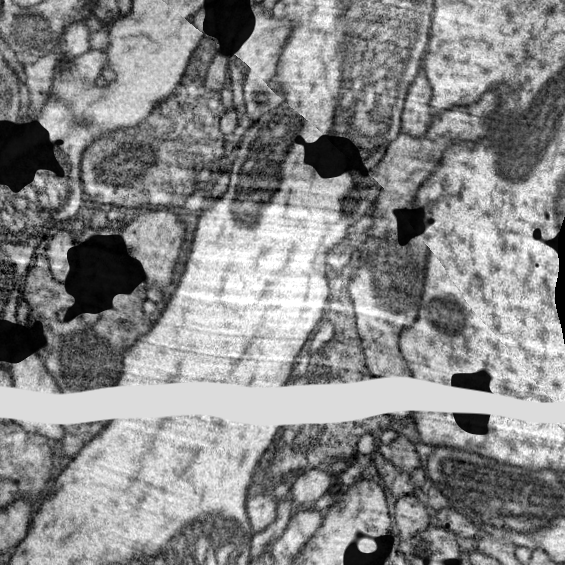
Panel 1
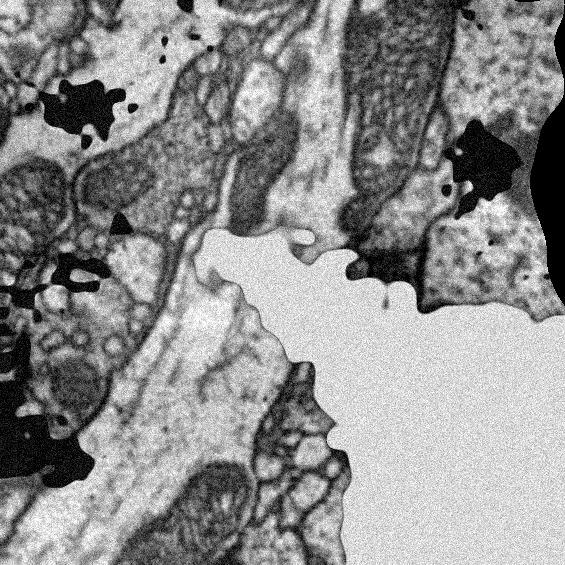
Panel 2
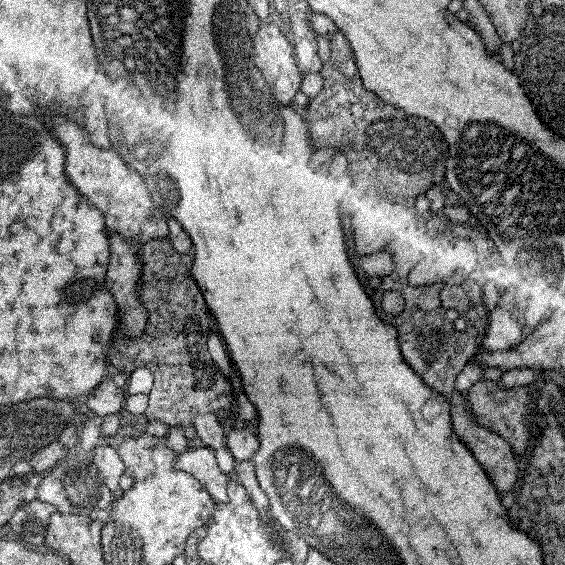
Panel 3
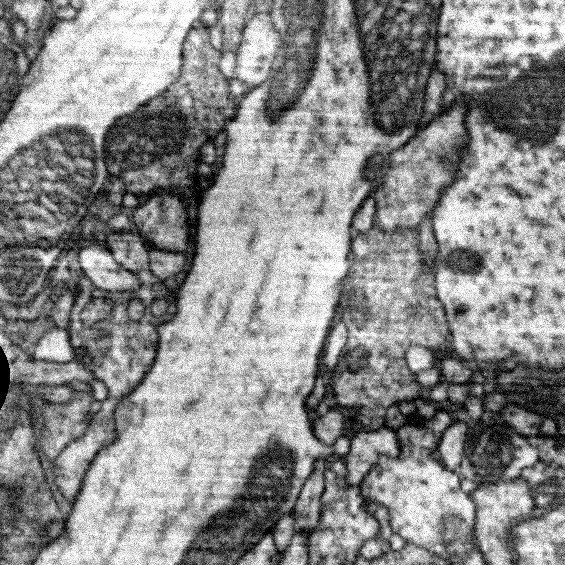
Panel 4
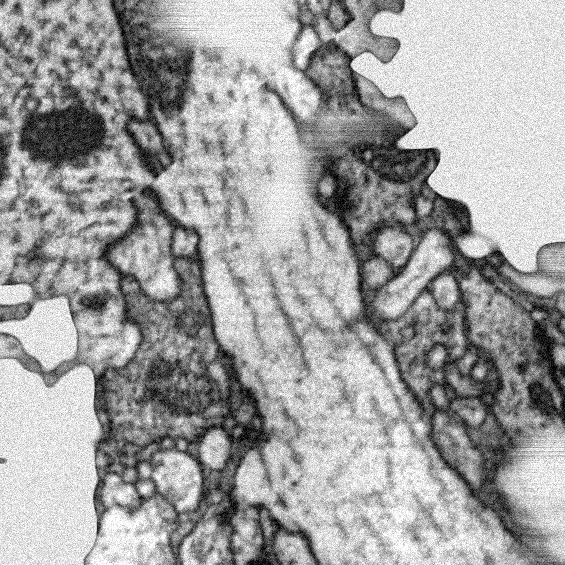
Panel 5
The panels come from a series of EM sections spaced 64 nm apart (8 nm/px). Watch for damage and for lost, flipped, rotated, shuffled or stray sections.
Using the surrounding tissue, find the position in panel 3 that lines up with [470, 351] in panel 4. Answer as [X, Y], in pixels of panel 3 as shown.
[88, 381]

